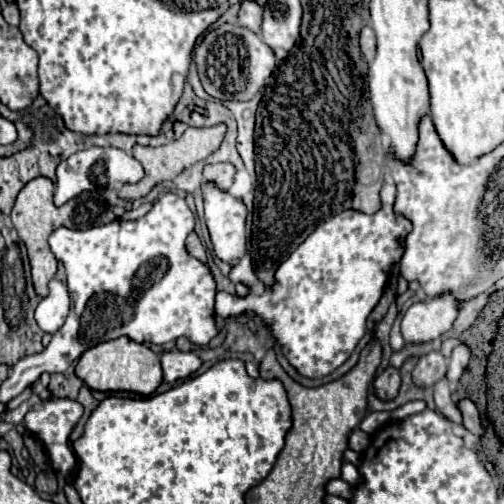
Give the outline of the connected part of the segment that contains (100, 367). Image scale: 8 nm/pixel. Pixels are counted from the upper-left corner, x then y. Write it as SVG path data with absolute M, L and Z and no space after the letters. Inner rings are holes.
M122 336L86 350L76 364L76 376L84 380L84 384L88 384L92 390L136 392L142 396L150 396L162 382L162 368L160 358L150 348Z

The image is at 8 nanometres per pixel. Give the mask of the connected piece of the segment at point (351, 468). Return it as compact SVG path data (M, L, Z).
M344 462L341 469L341 479L348 482L351 486L357 486L362 482L358 467L349 462Z

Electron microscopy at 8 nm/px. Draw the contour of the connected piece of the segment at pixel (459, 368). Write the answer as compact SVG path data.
M461 343L453 350L446 374L448 381L457 382L460 380L463 372L468 366L470 356L470 350L464 343Z

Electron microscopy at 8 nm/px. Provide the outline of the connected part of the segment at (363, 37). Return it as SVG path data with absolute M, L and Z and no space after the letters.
M364 26L362 32L360 32L360 50L362 50L362 56L368 62L374 60L374 54L376 54L376 36L374 36L374 30L370 26Z

